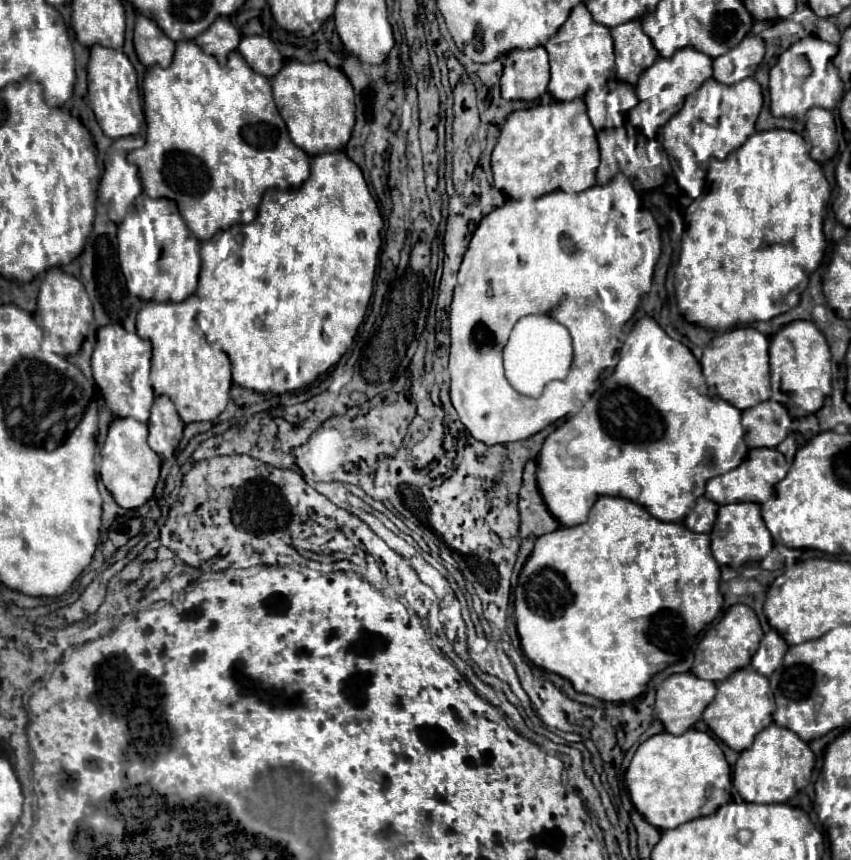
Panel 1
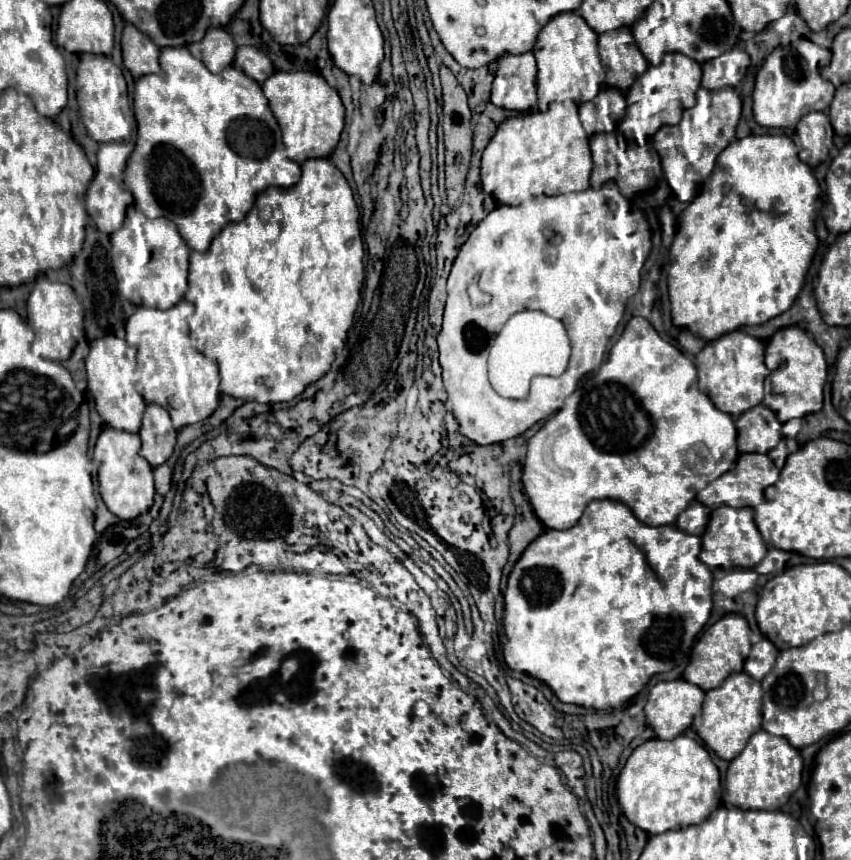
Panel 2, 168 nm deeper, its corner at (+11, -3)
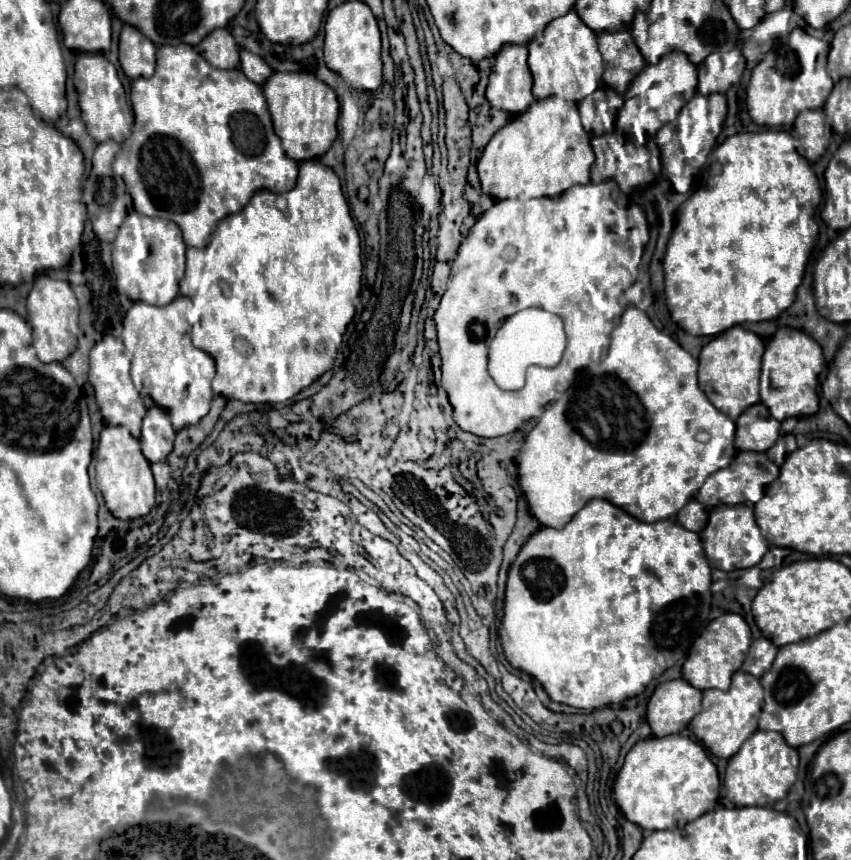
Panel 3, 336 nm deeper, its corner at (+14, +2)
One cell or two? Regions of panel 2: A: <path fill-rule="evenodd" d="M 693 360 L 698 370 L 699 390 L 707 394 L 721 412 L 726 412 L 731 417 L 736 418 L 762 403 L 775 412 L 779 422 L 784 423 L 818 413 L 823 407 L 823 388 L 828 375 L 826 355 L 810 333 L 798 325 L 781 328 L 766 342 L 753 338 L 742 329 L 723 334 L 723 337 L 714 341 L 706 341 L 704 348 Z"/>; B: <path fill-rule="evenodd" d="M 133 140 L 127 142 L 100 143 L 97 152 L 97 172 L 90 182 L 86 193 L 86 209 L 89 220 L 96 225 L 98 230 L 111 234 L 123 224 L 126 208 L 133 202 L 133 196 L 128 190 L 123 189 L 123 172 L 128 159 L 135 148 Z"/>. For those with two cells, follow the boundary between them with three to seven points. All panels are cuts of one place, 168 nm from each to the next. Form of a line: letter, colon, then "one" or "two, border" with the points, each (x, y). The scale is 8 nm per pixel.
A: two, border (765, 342), (763, 362), (767, 374), (763, 380), (762, 402)
B: one

